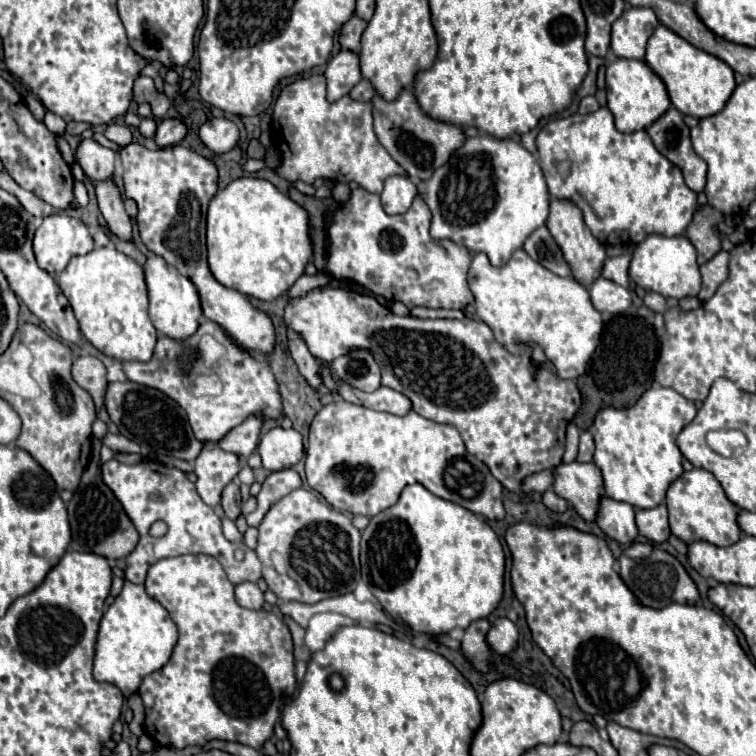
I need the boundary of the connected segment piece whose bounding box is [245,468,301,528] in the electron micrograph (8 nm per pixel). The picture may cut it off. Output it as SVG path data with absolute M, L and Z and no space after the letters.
M285 468L285 470L277 470L271 476L267 476L267 480L263 482L261 492L257 494L257 510L247 514L245 520L249 526L257 528L261 524L261 520L265 518L265 514L269 512L269 508L279 502L281 498L285 498L287 494L291 494L293 490L301 488L301 478L293 468Z

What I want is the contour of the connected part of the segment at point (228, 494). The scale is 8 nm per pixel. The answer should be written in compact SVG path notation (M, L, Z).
M231 482L225 486L223 490L223 498L221 498L221 506L225 510L225 516L229 520L237 520L241 516L241 492L239 492L239 484Z

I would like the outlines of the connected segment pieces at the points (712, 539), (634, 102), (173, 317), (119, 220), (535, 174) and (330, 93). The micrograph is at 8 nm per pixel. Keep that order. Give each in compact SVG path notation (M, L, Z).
M693 468L679 476L667 490L667 508L669 508L669 526L671 532L685 544L703 540L713 546L733 546L741 540L741 528L737 524L737 508L723 492L717 478L703 470Z
M617 58L607 66L607 106L615 116L619 132L637 132L649 128L649 124L661 118L671 108L671 100L663 80L647 62Z
M159 256L147 258L145 280L147 280L147 290L149 290L149 318L153 326L157 328L157 332L173 340L185 340L193 336L203 316L201 300L199 300L199 292L195 284L189 278L183 280L183 276L173 266L165 264L165 260L161 260Z
M113 180L107 182L93 182L97 200L99 200L99 210L107 222L107 228L113 236L125 242L133 242L133 224L129 214L123 208L123 200L119 196L119 190Z
M489 134L467 138L465 144L453 154L449 164L437 168L427 182L419 184L419 192L425 192L425 202L431 208L431 236L435 240L451 240L469 248L469 252L485 252L493 266L501 266L509 256L519 250L525 238L545 224L549 216L549 192L537 160L521 144L511 138L495 138Z
M341 50L333 56L325 68L327 78L327 100L335 102L341 96L349 94L351 88L361 80L359 54L351 50Z

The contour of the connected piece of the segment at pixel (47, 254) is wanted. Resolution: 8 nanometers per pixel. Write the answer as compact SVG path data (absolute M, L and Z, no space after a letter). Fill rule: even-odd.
M51 214L43 218L33 240L37 264L51 276L63 272L73 256L87 254L93 248L93 238L87 226L67 214Z

